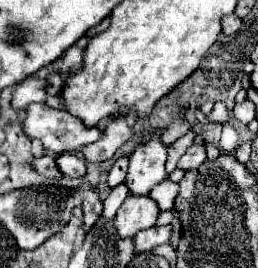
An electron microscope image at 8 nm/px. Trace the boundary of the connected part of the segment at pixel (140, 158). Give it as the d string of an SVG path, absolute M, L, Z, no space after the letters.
M152 135L130 155L126 187L132 195L146 195L154 185L166 179L166 149L160 135Z

